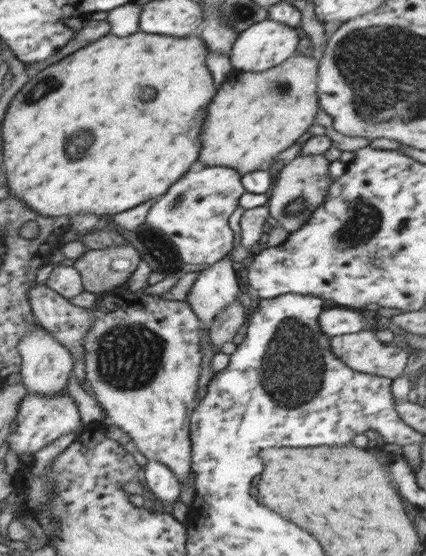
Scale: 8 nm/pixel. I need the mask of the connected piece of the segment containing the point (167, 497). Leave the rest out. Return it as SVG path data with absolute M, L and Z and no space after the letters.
M148 460L145 468L145 484L164 504L172 504L179 499L181 482L177 475L161 461Z

